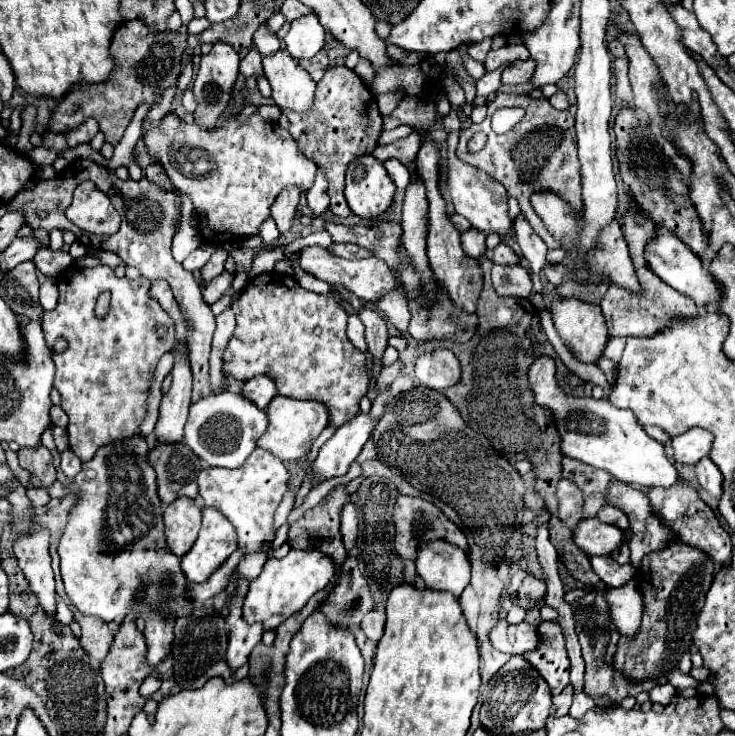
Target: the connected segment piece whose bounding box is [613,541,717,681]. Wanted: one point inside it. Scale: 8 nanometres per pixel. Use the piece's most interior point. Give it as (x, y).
(673, 581)

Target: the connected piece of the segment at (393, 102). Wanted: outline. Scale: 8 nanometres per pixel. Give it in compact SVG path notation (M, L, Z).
M383 93L383 95L377 95L377 105L381 109L381 115L391 113L397 107L397 101L401 101L401 93Z

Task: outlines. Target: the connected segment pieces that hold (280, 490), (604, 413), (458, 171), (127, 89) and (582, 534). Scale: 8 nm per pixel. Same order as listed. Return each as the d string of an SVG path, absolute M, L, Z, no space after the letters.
M255 449L249 459L237 469L221 469L221 467L205 467L197 475L199 497L203 499L203 507L215 507L221 511L239 535L239 547L243 555L255 553L261 547L271 551L273 541L273 513L287 491L287 469L285 465L273 457L265 449Z
M541 355L529 367L529 387L537 405L553 413L557 433L561 437L561 451L565 457L577 459L597 469L609 471L615 479L633 487L671 487L679 477L675 465L665 457L663 445L651 439L635 421L631 409L613 407L609 399L575 397L561 389L557 381L557 365L551 357Z
M449 133L447 136L453 138L453 145L449 145L447 153L449 153L449 193L455 205L455 211L459 215L463 215L475 229L481 229L483 233L499 233L499 237L507 237L513 233L513 219L509 217L509 209L507 209L507 193L505 187L497 181L493 181L493 177L489 177L487 173L483 173L481 169L475 169L471 165L465 165L463 161L457 161L455 157L455 142L459 142L459 133Z
M125 21L119 25L111 39L111 55L115 57L113 79L95 85L81 85L73 89L51 113L47 131L67 133L69 129L85 123L89 117L99 121L99 129L105 141L117 145L123 137L125 127L131 123L135 109L141 103L153 105L161 99L163 91L177 79L181 69L181 53L187 47L187 27L183 25L177 33L151 33L143 21Z
M585 517L577 523L577 529L573 529L573 541L585 555L609 555L615 547L623 543L623 531L615 525L601 523L597 517Z

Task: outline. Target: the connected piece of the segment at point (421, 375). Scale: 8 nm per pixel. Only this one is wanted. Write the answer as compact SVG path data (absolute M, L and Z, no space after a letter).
M437 349L425 353L415 363L415 377L429 389L443 391L459 381L461 367L457 357L449 349Z

